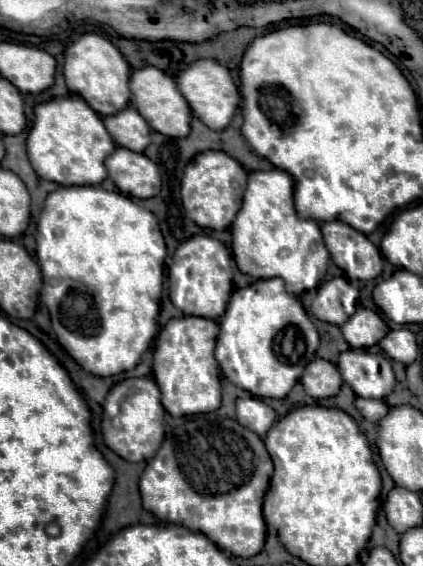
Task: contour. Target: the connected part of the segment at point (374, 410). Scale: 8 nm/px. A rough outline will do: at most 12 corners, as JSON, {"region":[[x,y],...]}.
{"region":[[356,397],[354,405],[372,423],[388,413],[384,399]]}

